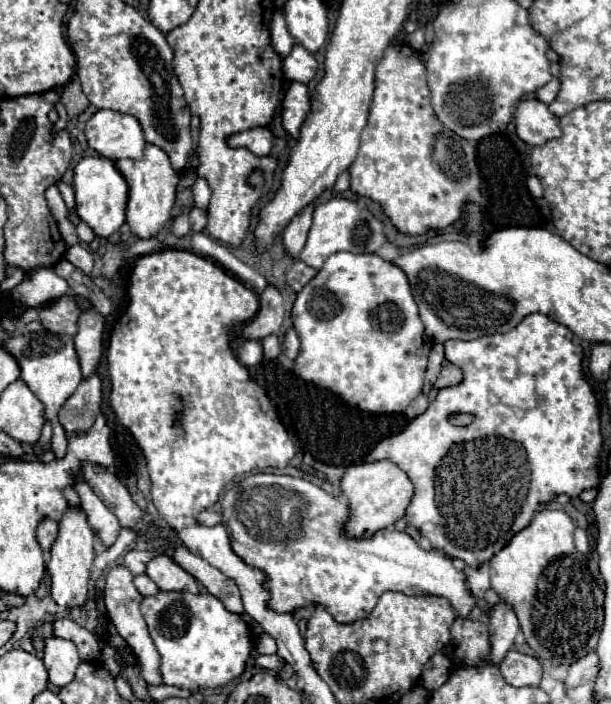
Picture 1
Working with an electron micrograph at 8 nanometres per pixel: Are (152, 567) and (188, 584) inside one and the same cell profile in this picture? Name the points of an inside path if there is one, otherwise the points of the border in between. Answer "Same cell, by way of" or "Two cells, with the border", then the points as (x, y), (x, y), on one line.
Same cell, by way of (173, 575)

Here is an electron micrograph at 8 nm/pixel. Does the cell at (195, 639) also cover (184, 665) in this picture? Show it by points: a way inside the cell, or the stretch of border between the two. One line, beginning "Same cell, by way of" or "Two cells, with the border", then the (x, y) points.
Same cell, by way of (180, 662)

